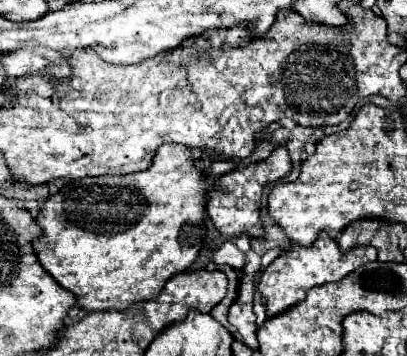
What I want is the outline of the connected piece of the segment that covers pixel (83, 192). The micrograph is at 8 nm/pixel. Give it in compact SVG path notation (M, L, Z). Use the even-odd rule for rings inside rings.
M168 143L168 145L158 147L152 165L146 171L130 173L126 177L122 175L122 177L86 177L86 179L78 179L76 181L76 189L74 187L68 187L68 191L62 191L58 195L50 197L44 203L44 207L40 209L38 217L36 217L36 223L42 229L42 235L32 241L34 253L38 257L38 263L64 289L68 289L70 293L76 295L76 305L80 309L84 309L88 313L94 313L94 311L126 311L126 309L130 309L132 305L136 305L140 301L158 297L160 289L164 289L164 281L166 279L170 279L176 273L182 273L184 269L188 269L196 261L196 255L198 255L198 251L202 247L202 239L204 239L204 233L206 233L206 231L202 231L202 227L204 227L204 219L206 219L204 207L206 207L206 193L208 193L208 189L210 189L210 181L206 179L206 175L202 175L202 169L198 169L194 165L192 151L186 149L184 145L174 145L174 143Z

